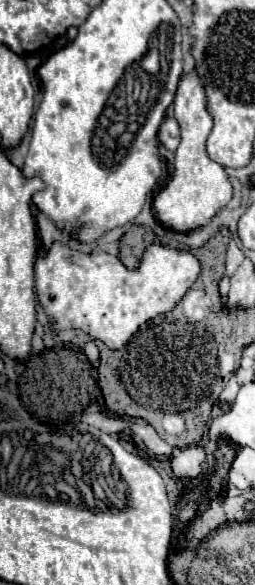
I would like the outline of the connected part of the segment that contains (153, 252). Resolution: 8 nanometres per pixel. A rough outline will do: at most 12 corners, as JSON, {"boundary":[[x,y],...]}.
{"boundary":[[68,245],[36,261],[58,331],[110,349],[184,297],[192,253],[152,245],[136,271]]}

